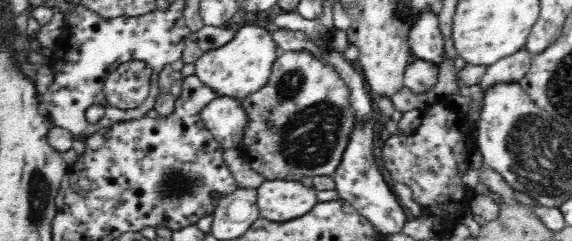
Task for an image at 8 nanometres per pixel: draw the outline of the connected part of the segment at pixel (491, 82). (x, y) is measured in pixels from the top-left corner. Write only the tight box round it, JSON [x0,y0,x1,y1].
[478,49,532,89]

